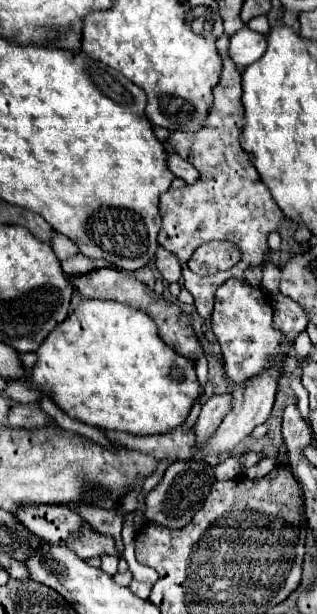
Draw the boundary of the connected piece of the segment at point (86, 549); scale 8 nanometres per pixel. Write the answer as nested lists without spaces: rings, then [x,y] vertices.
[[[86,524],[78,536],[70,538],[68,548],[72,548],[76,554],[80,554],[84,560],[92,558],[92,556],[102,556],[102,554],[116,554],[120,556],[122,552],[116,548],[116,542],[112,540],[112,536],[100,534],[100,532],[92,532],[92,528]]]

